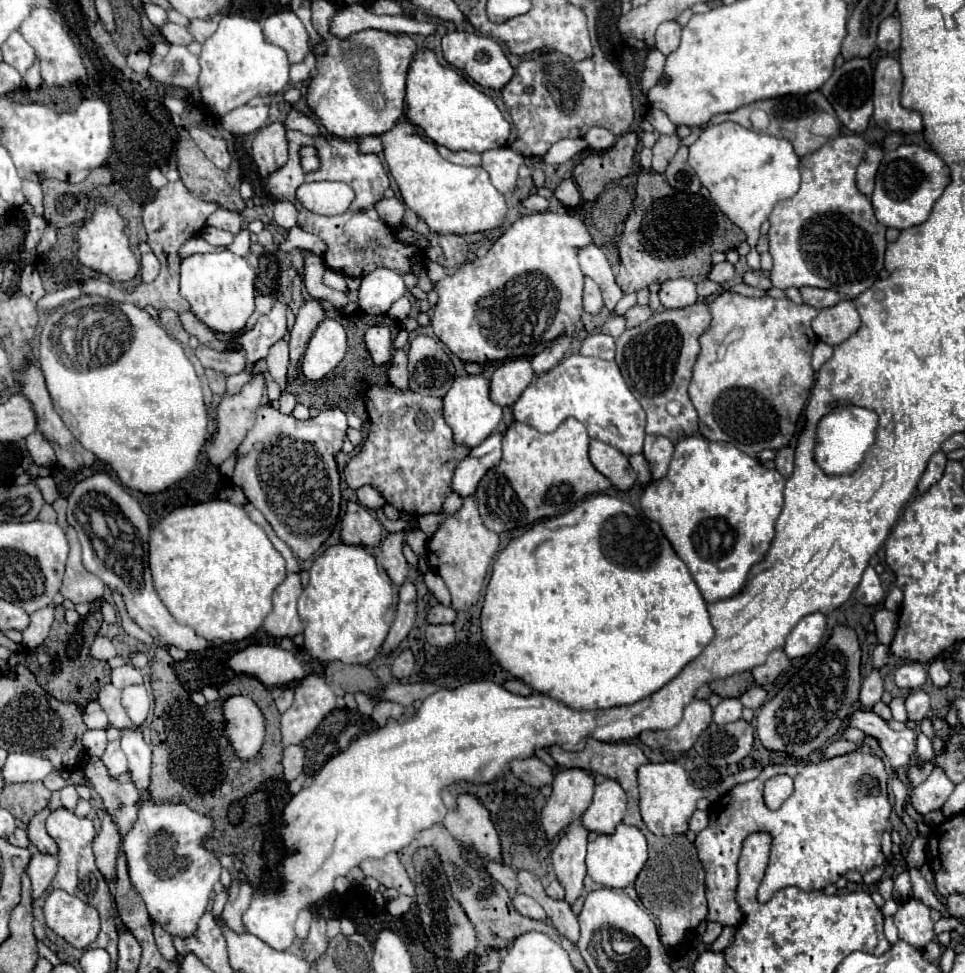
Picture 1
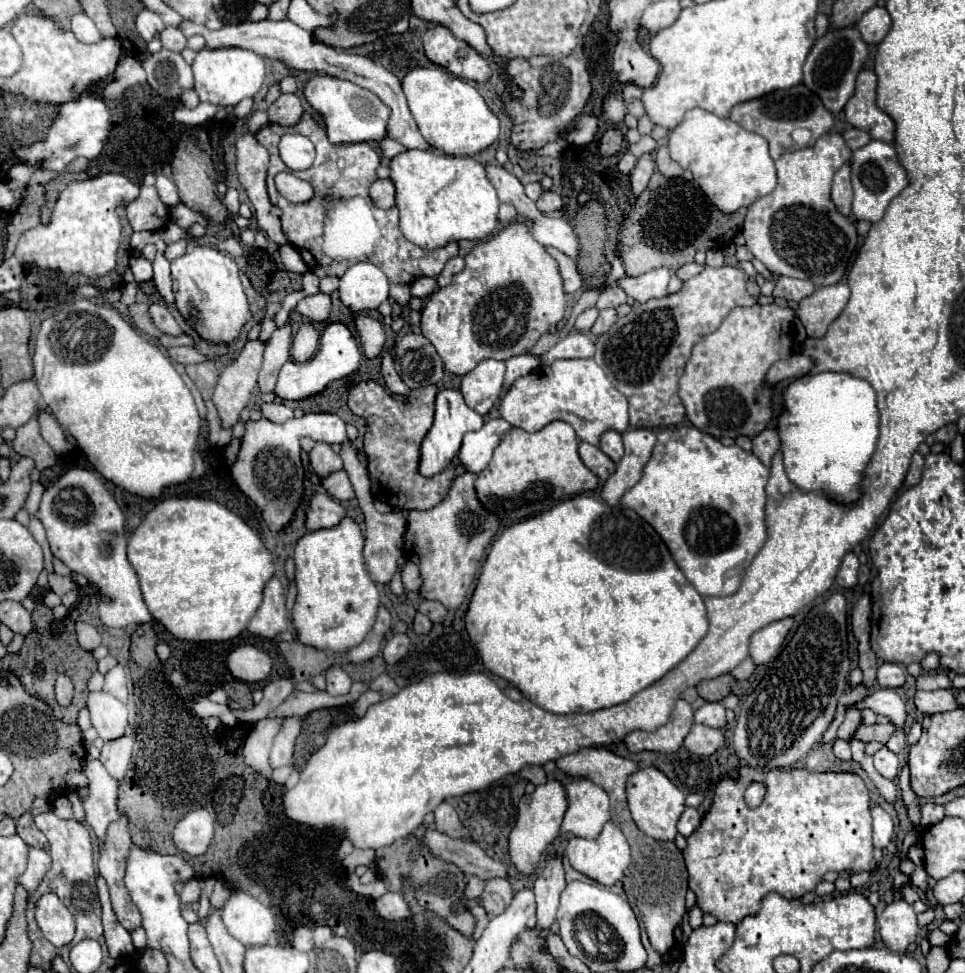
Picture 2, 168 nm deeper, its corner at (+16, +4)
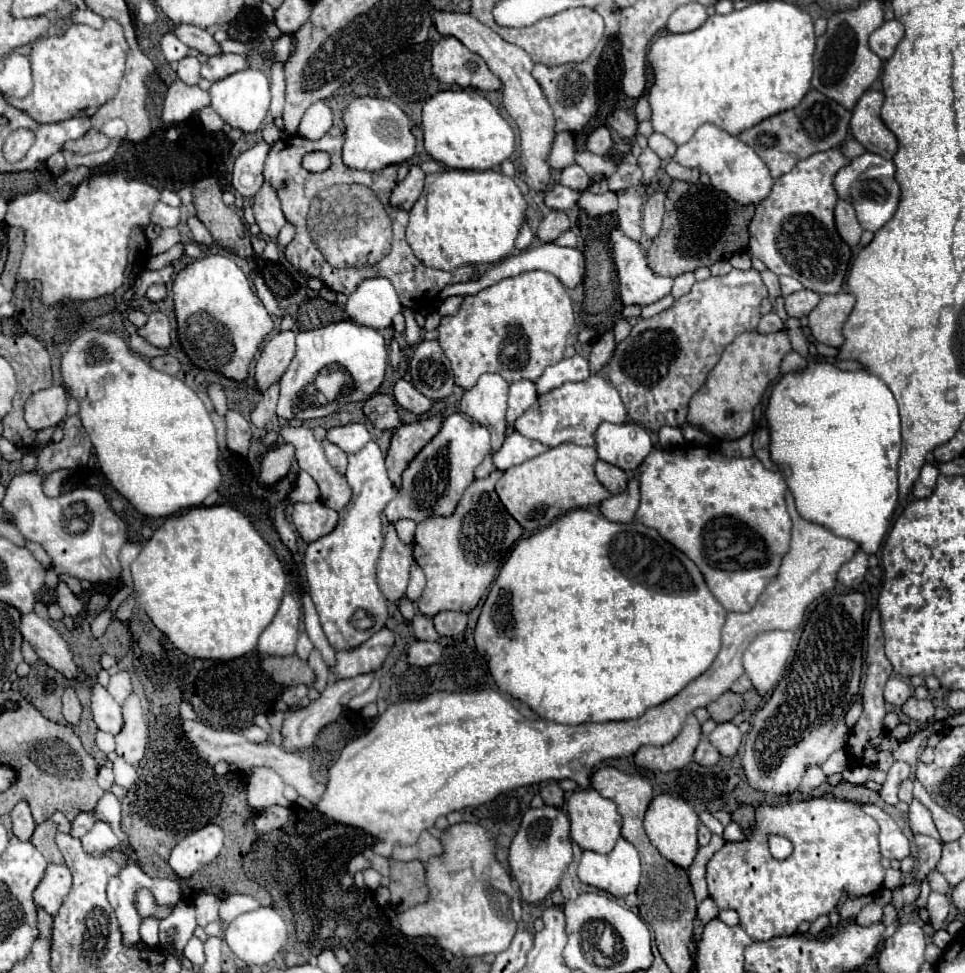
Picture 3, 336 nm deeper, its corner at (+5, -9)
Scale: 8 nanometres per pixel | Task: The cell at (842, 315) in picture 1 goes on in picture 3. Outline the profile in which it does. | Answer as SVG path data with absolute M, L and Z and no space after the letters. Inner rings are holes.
M851 293L823 295L819 305L809 313L809 327L813 337L829 347L841 347L843 335L841 327L855 307L855 297Z

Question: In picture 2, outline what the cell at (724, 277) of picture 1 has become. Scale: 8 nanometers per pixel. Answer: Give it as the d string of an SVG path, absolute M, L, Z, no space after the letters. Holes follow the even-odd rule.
M692 262L692 264L684 264L684 266L680 266L680 268L676 270L676 276L678 276L680 280L688 280L688 278L700 274L702 268L704 268L704 266L698 266L696 262Z

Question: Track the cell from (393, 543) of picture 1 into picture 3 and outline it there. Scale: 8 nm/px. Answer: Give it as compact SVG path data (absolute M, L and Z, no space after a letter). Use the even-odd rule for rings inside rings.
M387 525L385 543L377 563L377 585L389 601L399 601L409 583L409 569L413 563L413 545L403 543L395 525Z

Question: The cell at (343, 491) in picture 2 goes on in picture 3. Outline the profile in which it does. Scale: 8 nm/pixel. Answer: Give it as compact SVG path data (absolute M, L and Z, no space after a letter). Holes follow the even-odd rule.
M281 427L281 437L285 443L295 445L295 457L303 471L307 471L321 489L321 501L341 511L351 501L351 487L347 487L345 475L337 473L323 455L323 443L313 437L313 431L307 427Z

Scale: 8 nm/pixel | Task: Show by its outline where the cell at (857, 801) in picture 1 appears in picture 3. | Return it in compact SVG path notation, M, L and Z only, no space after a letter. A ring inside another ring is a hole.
M805 799L785 805L767 805L761 803L755 809L755 825L745 827L749 839L737 843L725 843L707 863L707 885L709 897L717 903L719 909L733 909L739 913L741 927L753 941L767 941L779 935L791 935L799 923L815 921L819 915L829 913L841 897L841 891L847 889L851 895L869 895L879 891L883 885L885 869L881 865L879 853L879 825L873 817L861 811L859 805L839 799ZM767 835L783 835L795 847L793 853L779 861L769 853Z

